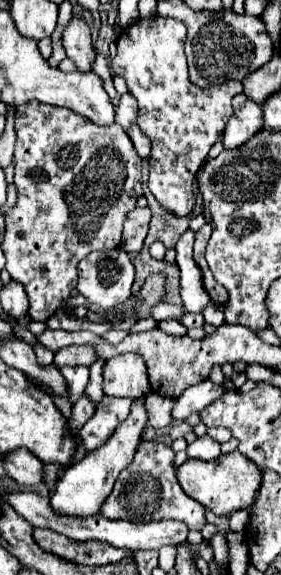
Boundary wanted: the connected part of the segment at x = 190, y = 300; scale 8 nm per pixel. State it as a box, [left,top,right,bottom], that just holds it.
[177,230,209,312]

